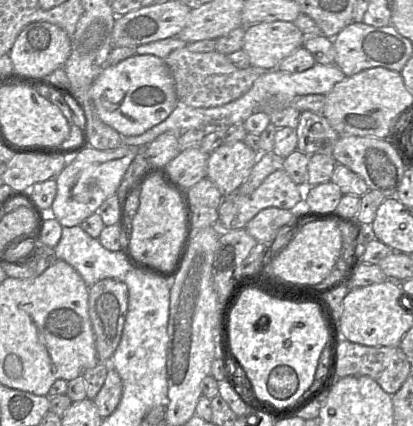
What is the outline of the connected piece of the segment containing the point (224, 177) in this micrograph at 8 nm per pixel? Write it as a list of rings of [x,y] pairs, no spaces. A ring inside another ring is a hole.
[[[243,141],[223,143],[209,154],[206,178],[228,196],[249,176],[259,155]]]

